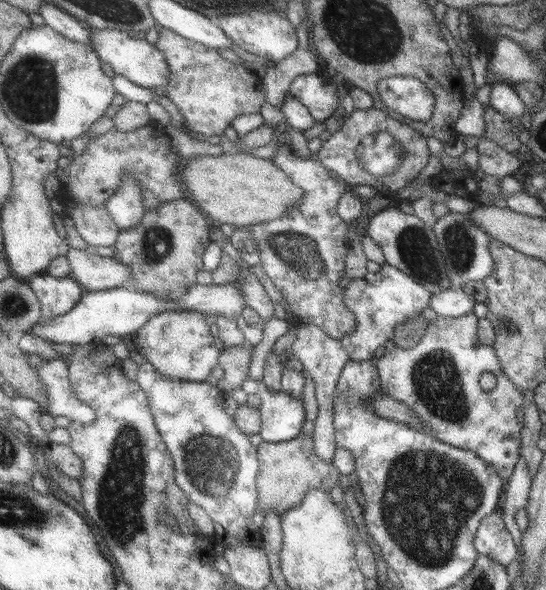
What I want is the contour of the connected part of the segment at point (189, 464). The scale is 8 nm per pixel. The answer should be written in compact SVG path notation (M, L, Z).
M148 361L139 367L136 380L148 394L156 425L175 461L177 484L189 495L191 502L204 509L213 520L218 542L223 543L226 548L237 545L263 546L262 529L253 522L260 504L258 446L252 443L251 436L236 423L234 415L225 409L227 393L216 388L213 381L173 379L158 372Z

